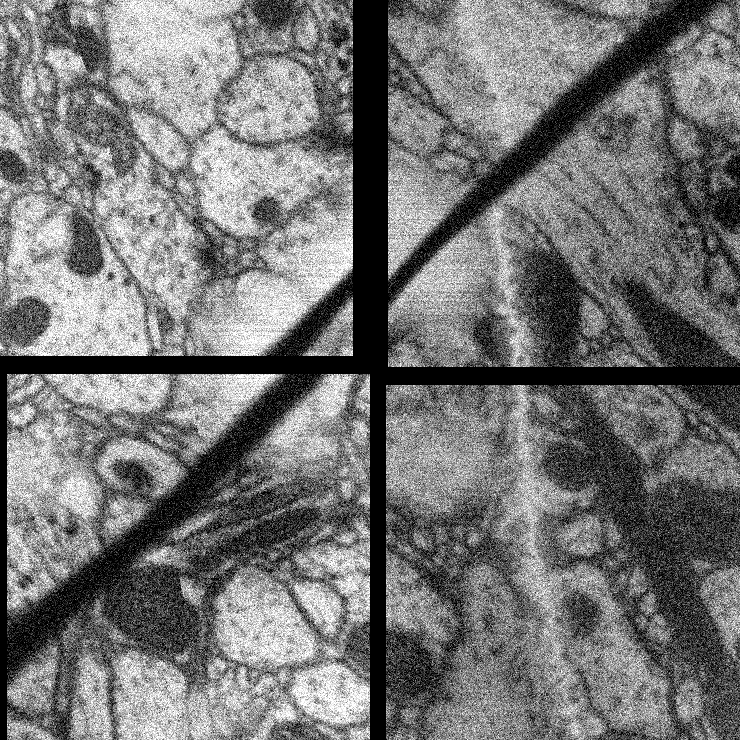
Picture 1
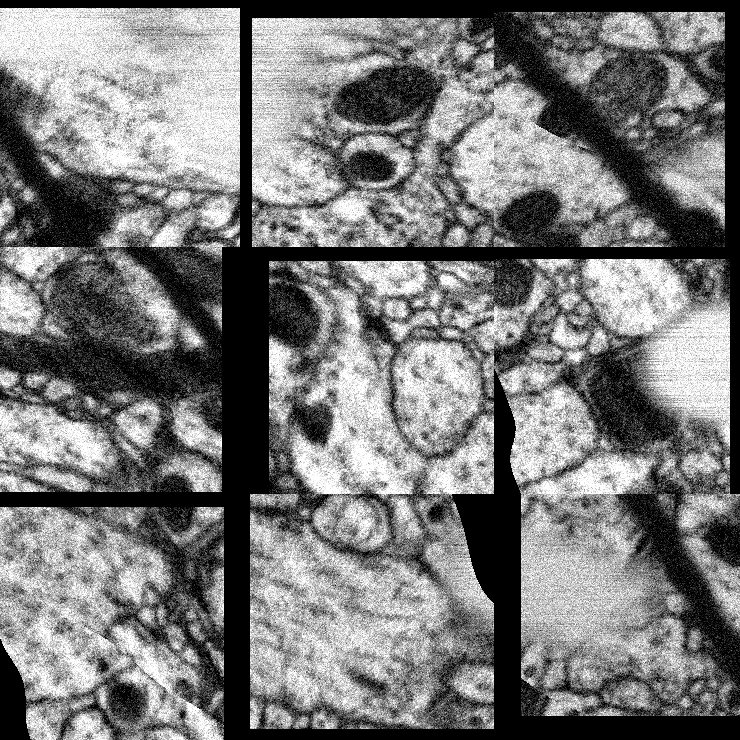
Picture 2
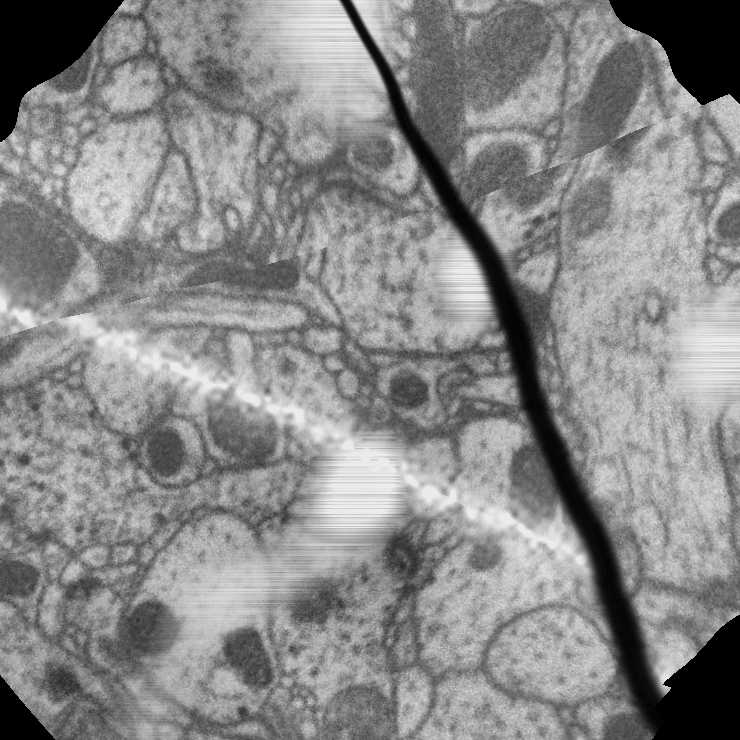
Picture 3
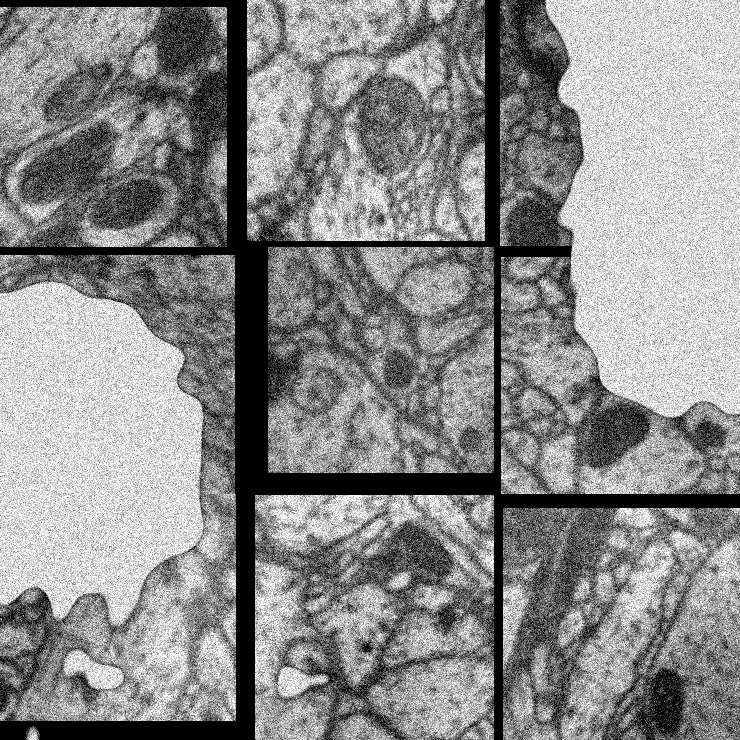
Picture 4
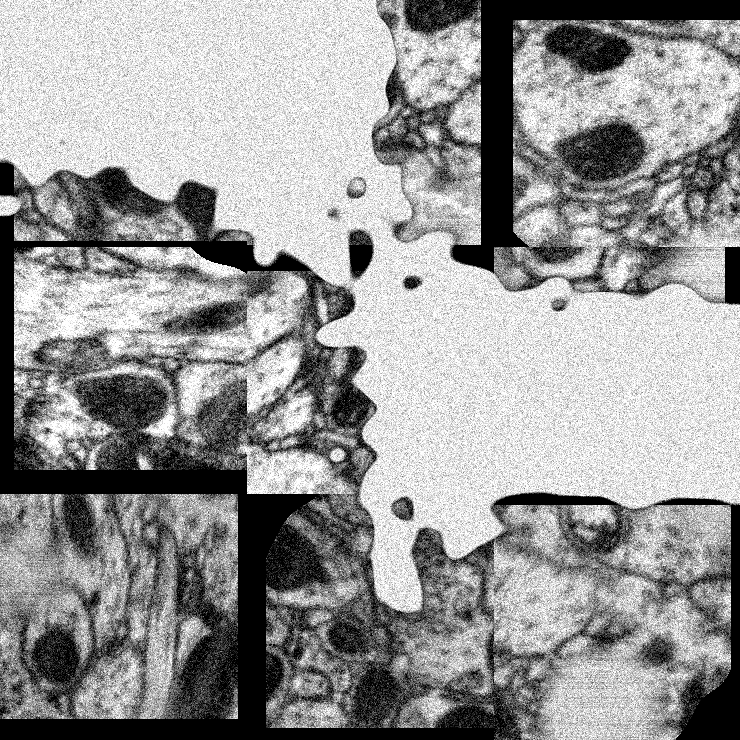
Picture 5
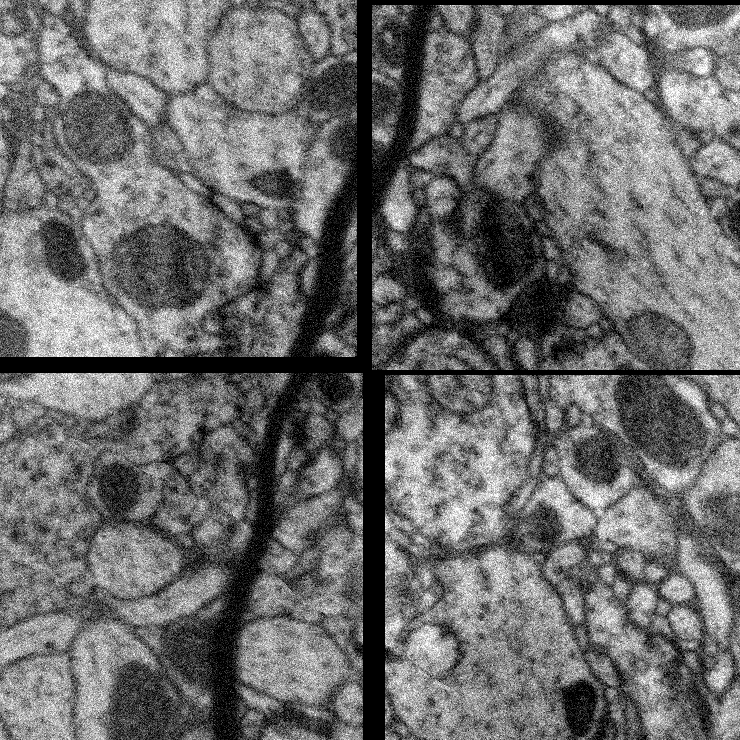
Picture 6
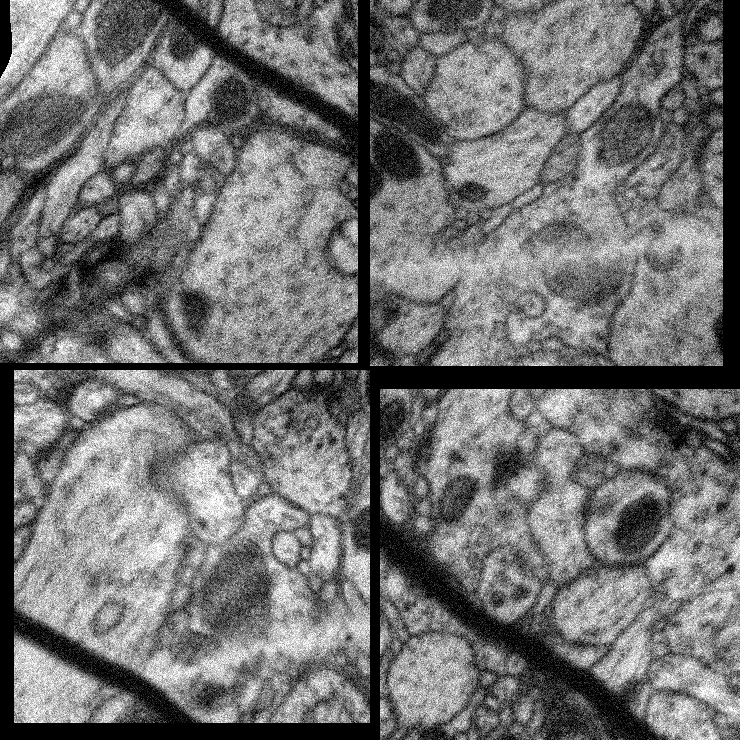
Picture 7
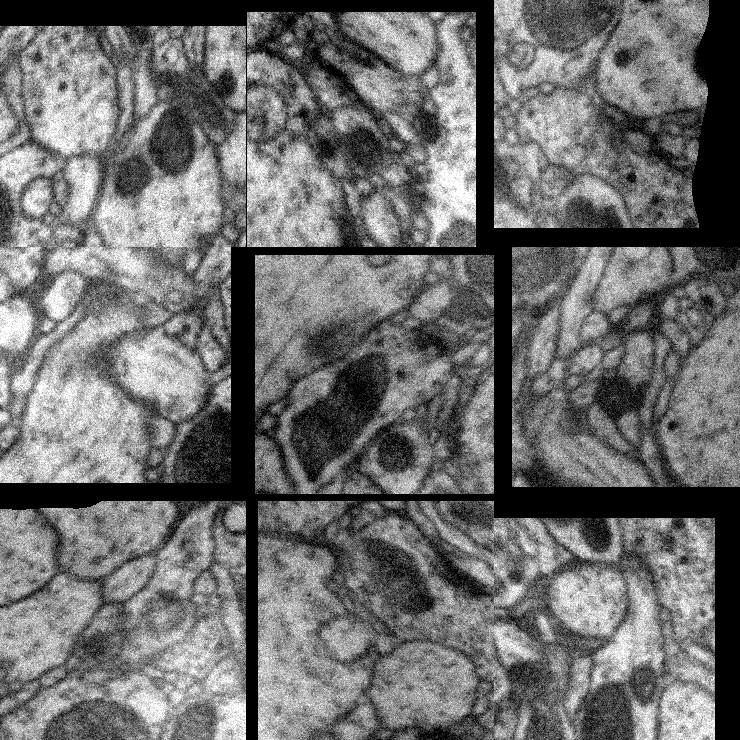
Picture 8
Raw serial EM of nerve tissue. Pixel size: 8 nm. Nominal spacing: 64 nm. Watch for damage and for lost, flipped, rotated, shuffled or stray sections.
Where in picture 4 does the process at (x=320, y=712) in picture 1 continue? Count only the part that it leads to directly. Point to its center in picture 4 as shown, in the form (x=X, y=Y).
(x=362, y=738)

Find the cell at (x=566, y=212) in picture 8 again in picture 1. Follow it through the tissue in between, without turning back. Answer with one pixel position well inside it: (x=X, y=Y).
(x=136, y=468)

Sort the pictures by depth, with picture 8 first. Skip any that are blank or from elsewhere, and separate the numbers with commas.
8, 7, 6, 5, 4, 3, 2, 1

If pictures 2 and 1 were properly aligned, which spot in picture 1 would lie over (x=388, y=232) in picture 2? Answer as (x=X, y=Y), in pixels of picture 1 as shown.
(x=36, y=471)

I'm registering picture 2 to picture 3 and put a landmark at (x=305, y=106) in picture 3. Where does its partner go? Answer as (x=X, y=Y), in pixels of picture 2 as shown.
(x=127, y=562)

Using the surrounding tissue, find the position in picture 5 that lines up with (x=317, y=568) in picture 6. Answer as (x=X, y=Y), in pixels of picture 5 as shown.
(x=232, y=502)

